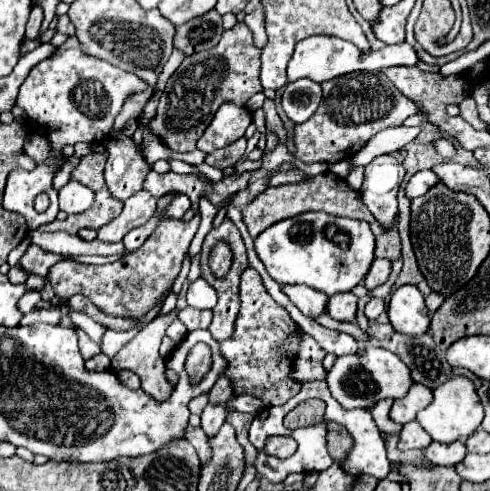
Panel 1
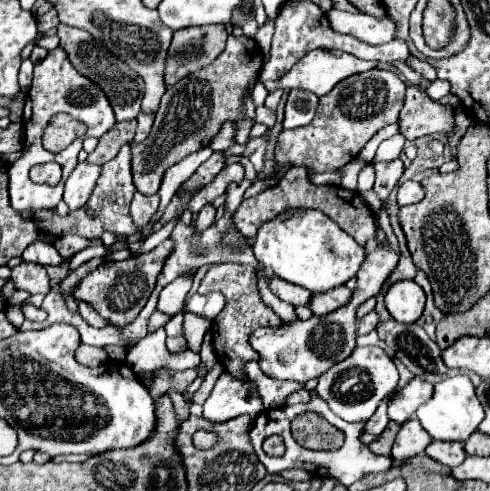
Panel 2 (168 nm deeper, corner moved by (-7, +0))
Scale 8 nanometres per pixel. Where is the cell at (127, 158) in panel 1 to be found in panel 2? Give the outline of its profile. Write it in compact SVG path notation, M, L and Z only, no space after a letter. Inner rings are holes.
M230 35L226 41L226 49L210 65L190 73L188 77L180 79L176 85L166 89L166 93L160 101L158 113L156 113L152 133L148 135L146 141L130 145L132 147L132 177L134 177L134 185L140 193L156 193L160 187L162 175L170 165L174 165L180 159L184 159L186 155L196 153L198 149L206 147L210 143L210 139L218 133L218 129L222 127L224 121L244 117L244 95L246 95L248 87L252 87L252 83L256 83L262 63L264 63L264 57L262 57L262 51L254 39L250 39L250 37L246 39L244 35L242 37Z

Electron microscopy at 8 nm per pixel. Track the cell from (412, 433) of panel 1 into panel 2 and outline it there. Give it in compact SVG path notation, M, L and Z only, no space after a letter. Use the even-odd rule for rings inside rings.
M414 417L406 421L398 431L398 437L392 447L392 459L406 459L412 455L420 455L430 445L430 441L432 437L422 429L420 421Z

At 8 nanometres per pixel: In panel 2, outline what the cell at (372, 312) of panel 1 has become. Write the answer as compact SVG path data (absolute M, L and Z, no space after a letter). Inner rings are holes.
M372 309L370 313L366 313L366 315L358 321L358 335L366 335L366 333L370 333L376 325L378 325L378 313Z

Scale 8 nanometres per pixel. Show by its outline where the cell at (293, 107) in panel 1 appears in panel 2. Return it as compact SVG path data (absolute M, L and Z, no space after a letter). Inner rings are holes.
M292 89L286 101L286 117L284 117L284 129L304 127L308 125L318 109L318 97L312 91L304 89Z

